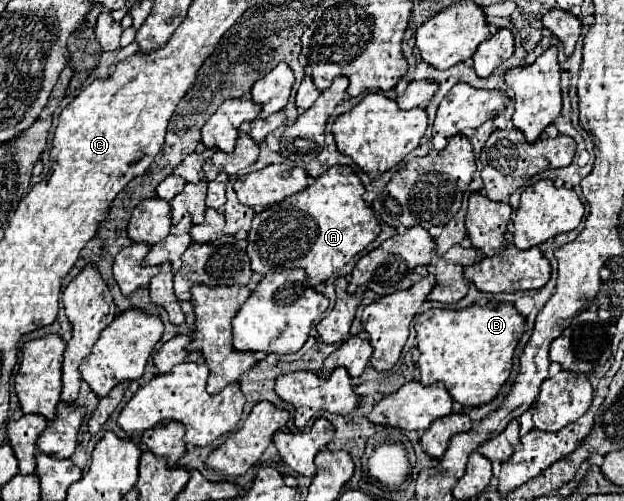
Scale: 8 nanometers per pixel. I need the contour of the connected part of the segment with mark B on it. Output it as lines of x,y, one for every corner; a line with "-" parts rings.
472,304
462,310
432,308
418,316
418,368
420,382
434,384
442,382
450,396
462,406
488,404
510,378
514,350
524,334
524,316
514,304

